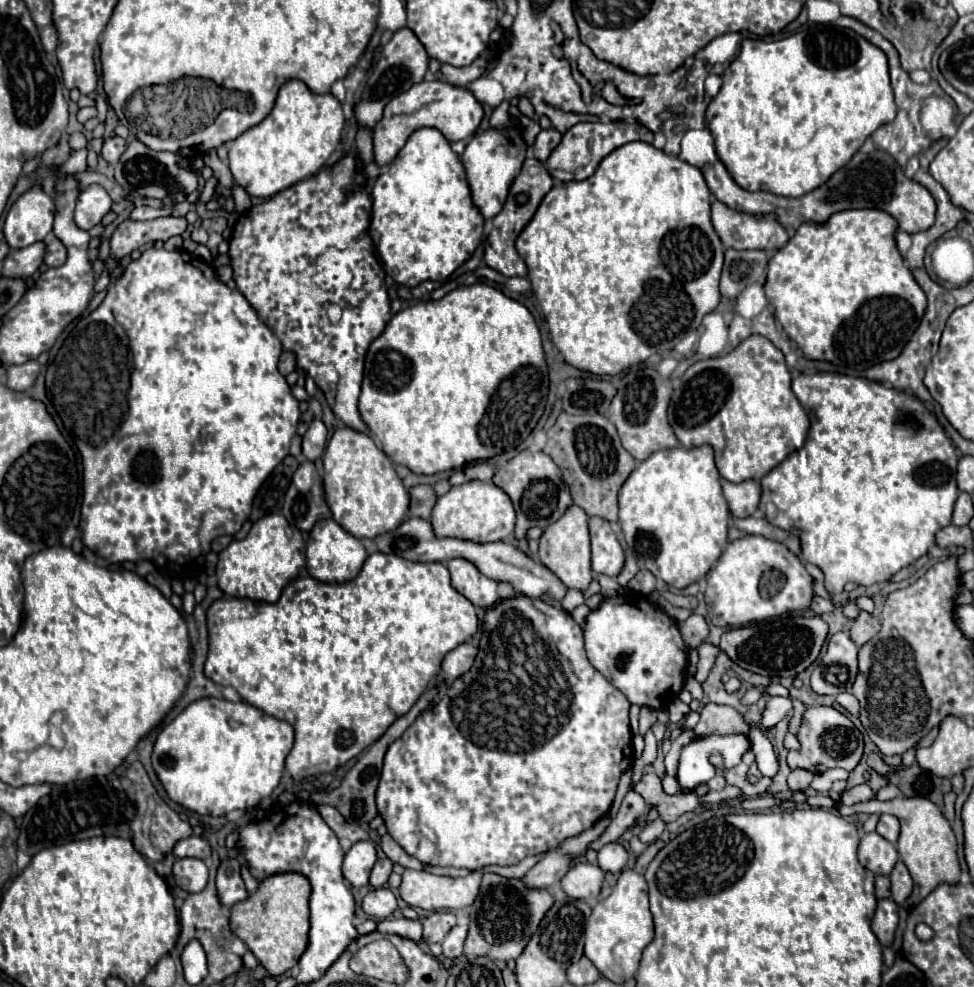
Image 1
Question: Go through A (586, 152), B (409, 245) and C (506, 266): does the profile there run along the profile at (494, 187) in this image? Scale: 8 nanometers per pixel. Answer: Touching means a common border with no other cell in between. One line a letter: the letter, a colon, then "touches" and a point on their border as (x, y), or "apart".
A: apart
B: touches (470, 191)
C: touches (509, 187)

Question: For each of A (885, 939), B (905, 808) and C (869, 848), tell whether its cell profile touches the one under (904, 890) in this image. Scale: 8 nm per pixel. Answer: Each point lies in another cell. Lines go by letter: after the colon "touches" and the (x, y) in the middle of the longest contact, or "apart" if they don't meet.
A: touches (894, 901)
B: touches (910, 877)
C: touches (893, 867)

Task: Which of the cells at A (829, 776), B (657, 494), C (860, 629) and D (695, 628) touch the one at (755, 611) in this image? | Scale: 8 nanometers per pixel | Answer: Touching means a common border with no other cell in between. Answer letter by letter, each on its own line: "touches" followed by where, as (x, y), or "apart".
A: apart
B: touches (717, 559)
C: apart
D: touches (706, 620)

